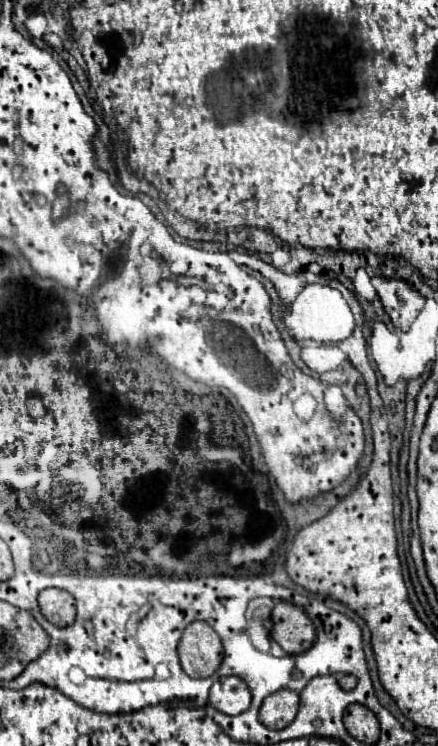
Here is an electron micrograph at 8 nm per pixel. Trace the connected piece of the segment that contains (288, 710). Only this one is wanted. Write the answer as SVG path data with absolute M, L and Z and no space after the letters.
M279 690L269 694L261 708L259 708L259 720L271 728L281 730L297 716L299 710L299 694L293 690Z

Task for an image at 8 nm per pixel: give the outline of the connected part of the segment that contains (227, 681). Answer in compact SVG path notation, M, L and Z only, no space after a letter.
M225 676L213 682L209 690L209 702L223 714L239 714L245 712L251 704L251 694L247 692L247 684L237 676Z

